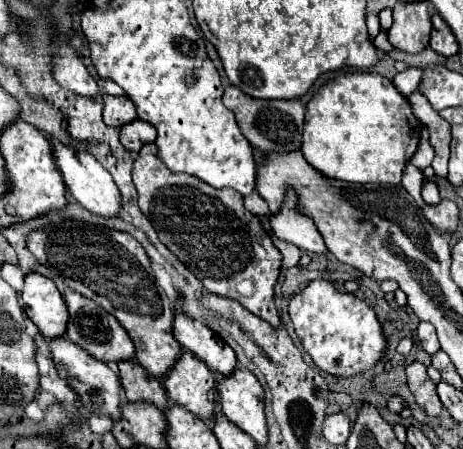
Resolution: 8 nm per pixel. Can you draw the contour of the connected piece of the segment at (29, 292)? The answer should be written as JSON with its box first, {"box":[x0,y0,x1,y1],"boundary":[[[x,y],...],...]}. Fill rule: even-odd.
{"box":[21,273,69,339],"boundary":[[[41,273],[27,275],[25,289],[21,293],[21,303],[29,319],[39,327],[39,331],[47,339],[57,339],[65,335],[69,311],[63,301],[63,295],[49,277]]]}

